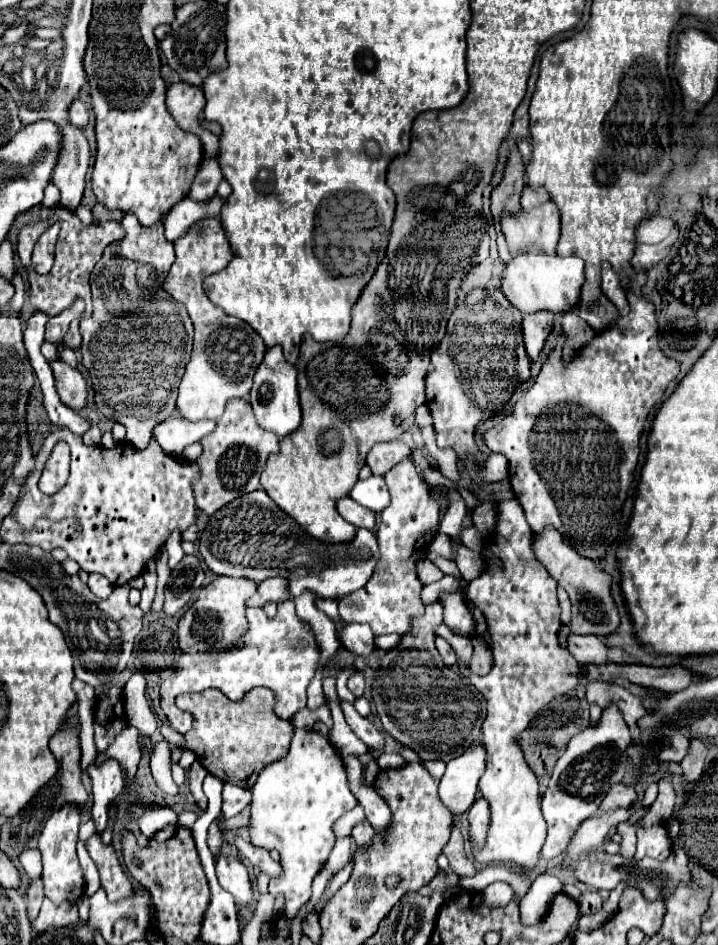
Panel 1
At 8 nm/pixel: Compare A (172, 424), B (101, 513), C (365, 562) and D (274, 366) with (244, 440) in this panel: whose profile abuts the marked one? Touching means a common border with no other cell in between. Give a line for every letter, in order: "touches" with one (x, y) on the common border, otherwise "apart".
A: touches (209, 432)
B: touches (193, 485)
C: touches (233, 500)
D: touches (258, 422)

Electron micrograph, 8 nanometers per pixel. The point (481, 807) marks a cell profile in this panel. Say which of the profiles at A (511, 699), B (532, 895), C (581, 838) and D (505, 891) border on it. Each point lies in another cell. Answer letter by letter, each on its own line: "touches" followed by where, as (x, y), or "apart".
A: touches (489, 822)
B: apart
C: apart
D: apart

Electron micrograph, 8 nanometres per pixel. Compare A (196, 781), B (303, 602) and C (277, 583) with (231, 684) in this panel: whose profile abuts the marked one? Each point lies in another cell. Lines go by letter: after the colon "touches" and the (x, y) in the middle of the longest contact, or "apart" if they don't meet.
A: apart
B: touches (303, 620)
C: touches (254, 606)

